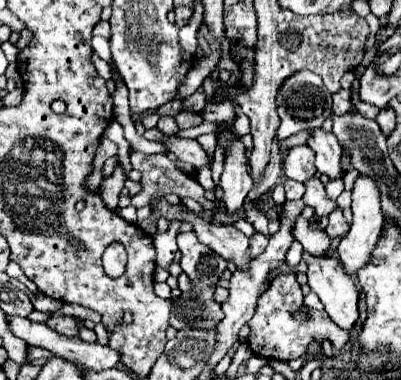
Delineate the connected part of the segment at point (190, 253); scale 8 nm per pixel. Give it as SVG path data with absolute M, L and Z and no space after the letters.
M193 233L177 235L177 245L179 245L179 251L183 255L181 269L189 277L193 289L189 291L191 299L173 299L173 313L169 317L169 325L175 327L177 331L195 329L195 327L197 329L213 329L223 319L221 305L215 301L215 287L217 287L219 277L227 269L227 261L223 261L223 257L219 257L215 251L211 251L203 243L199 243L199 239Z

